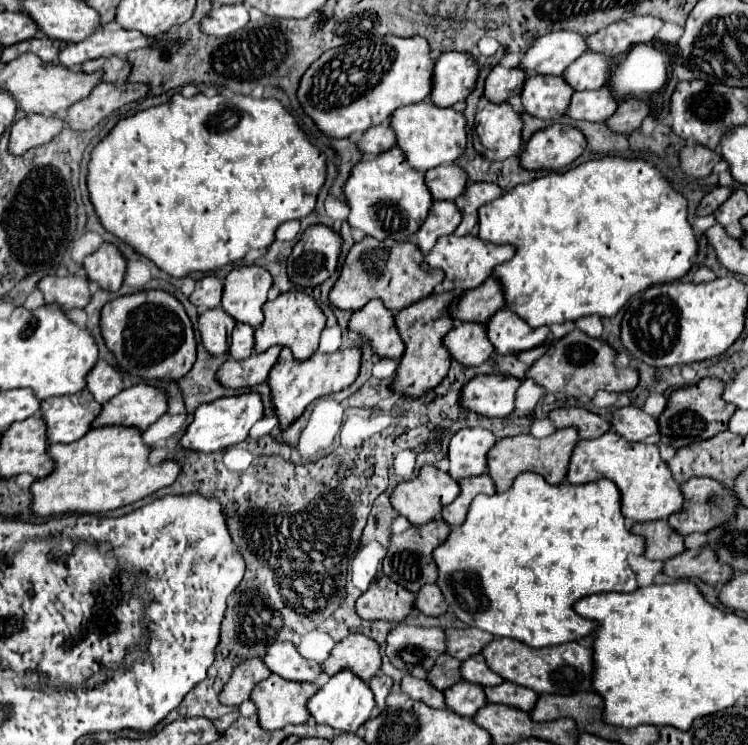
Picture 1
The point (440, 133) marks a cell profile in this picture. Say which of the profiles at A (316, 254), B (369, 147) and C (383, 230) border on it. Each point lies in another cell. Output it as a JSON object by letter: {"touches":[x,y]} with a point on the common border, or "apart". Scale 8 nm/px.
{"A":"apart","B":{"touches":[392,132]},"C":{"touches":[406,161]}}

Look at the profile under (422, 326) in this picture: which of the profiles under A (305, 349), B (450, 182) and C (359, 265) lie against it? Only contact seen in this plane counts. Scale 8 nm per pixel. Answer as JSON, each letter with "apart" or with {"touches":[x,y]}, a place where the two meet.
{"A":"apart","B":"apart","C":{"touches":[412,303]}}

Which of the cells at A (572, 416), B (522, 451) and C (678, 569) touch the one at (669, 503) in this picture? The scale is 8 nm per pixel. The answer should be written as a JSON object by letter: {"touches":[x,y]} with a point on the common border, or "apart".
{"A":{"touches":[596,437]},"B":{"touches":[570,459]},"C":"apart"}

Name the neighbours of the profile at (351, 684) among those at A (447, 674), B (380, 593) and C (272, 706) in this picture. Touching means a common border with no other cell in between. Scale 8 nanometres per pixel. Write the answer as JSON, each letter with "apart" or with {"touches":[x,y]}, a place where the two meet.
{"A":"apart","B":"apart","C":{"touches":[307,702]}}

